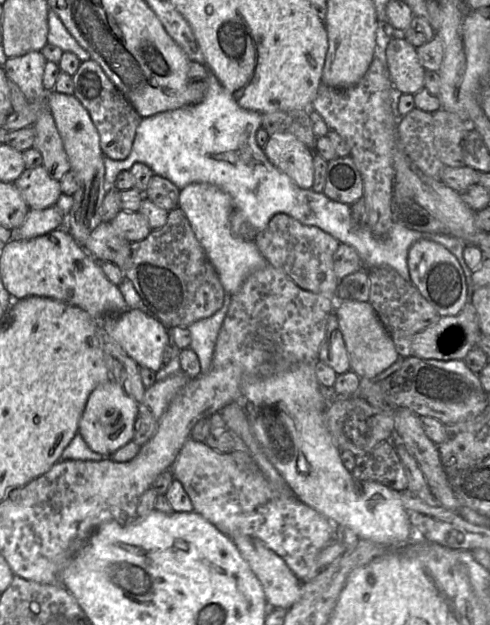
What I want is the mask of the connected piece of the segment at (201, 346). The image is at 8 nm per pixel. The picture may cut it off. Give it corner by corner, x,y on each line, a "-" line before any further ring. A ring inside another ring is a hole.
226,294
223,306
212,316
198,320
187,329
191,334
191,348
198,356
201,375
206,374
212,364
215,345
224,318
228,312
232,295

